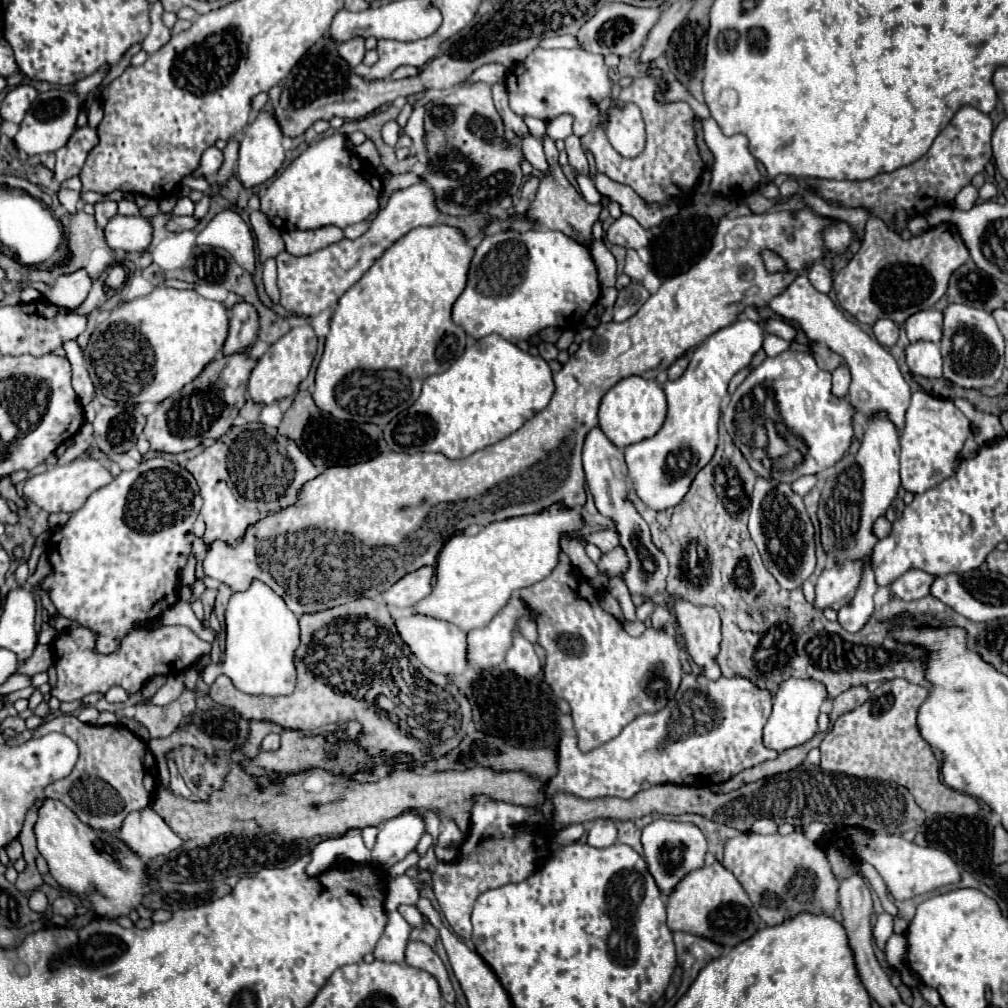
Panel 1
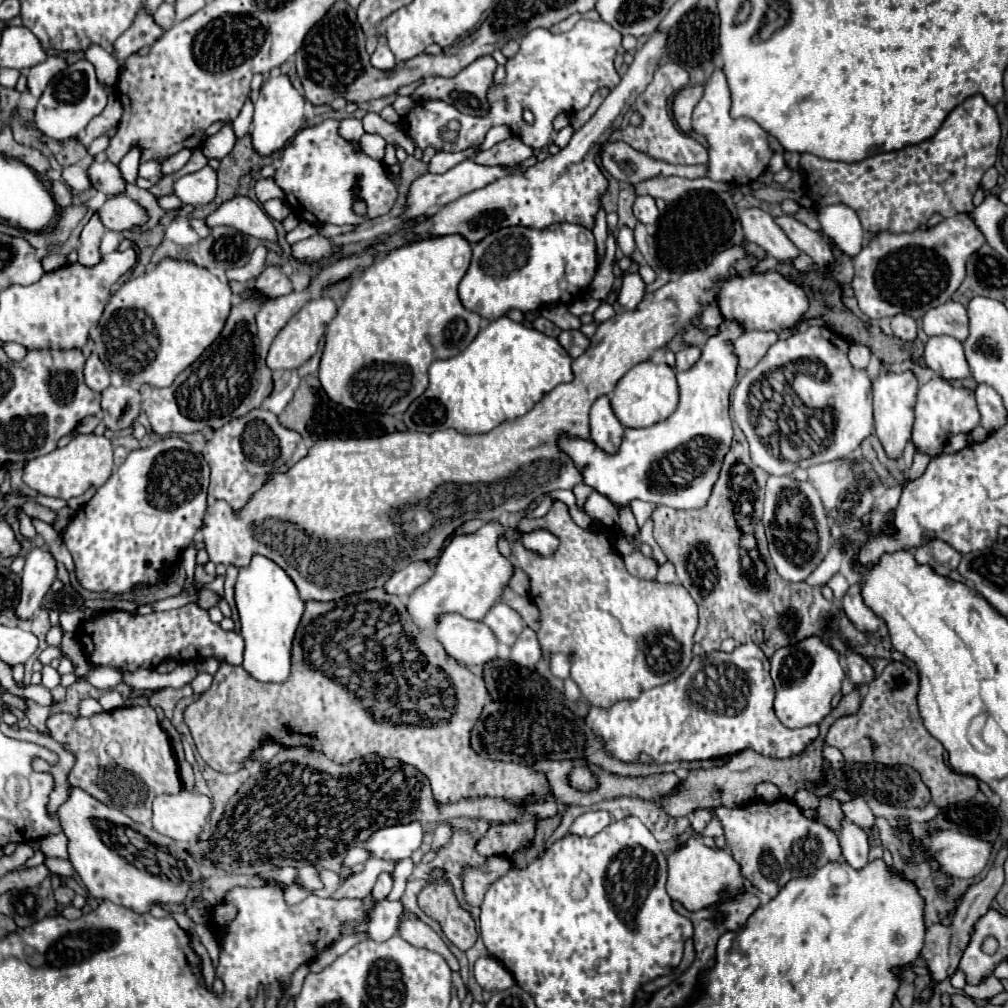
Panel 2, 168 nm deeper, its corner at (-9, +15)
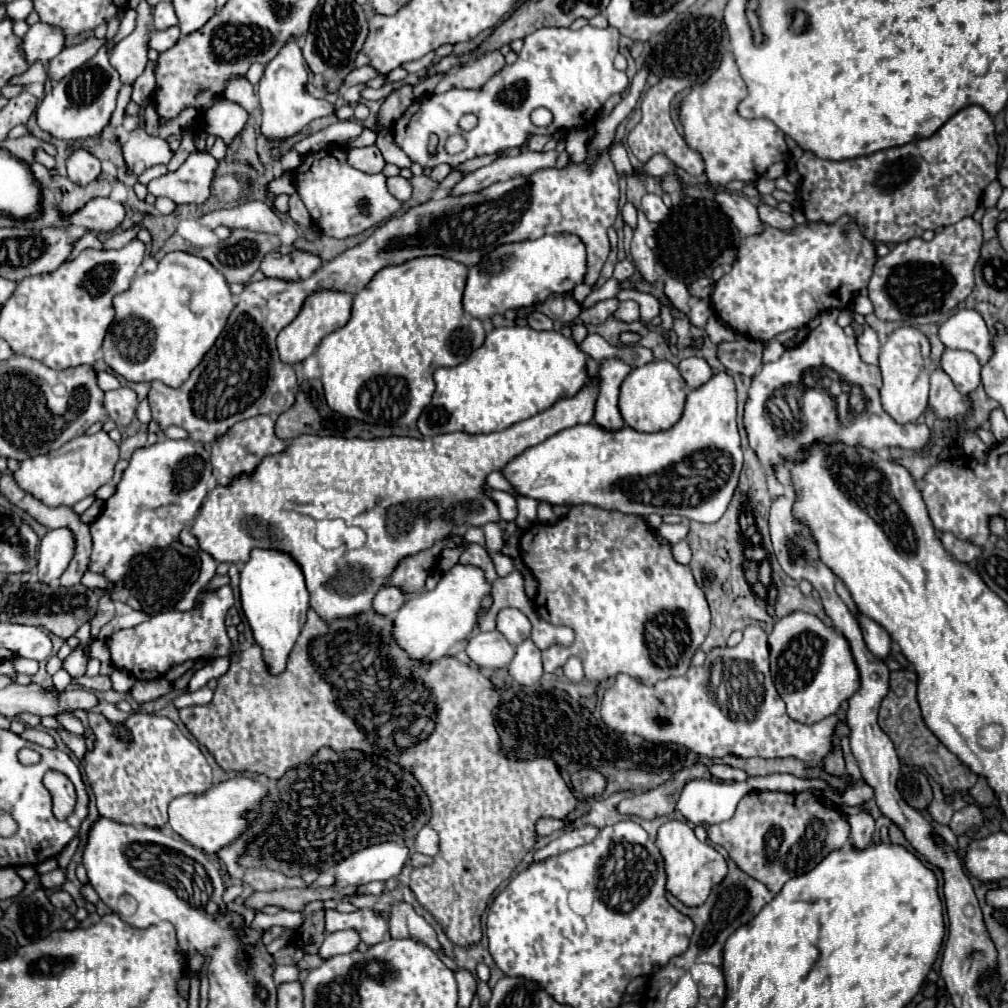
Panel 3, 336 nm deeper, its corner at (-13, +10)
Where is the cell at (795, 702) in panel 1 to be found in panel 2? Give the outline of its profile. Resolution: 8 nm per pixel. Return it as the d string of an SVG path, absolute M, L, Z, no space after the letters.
M818 635L776 649L770 657L770 675L776 685L774 711L778 719L792 729L820 723L830 713L830 701L840 691L842 681L846 677L840 665L840 655Z

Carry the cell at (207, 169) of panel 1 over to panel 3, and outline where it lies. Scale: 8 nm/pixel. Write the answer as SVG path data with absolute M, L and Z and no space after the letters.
M220 100L208 112L204 112L202 128L206 132L212 132L214 136L222 138L224 144L230 146L232 140L246 126L246 120L248 120L248 114L246 114L246 110L240 104Z

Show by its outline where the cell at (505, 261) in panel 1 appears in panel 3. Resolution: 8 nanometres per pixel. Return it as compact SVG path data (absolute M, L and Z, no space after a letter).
M548 234L538 240L502 244L470 266L464 290L464 310L480 320L510 308L536 306L552 294L568 294L586 276L586 246L576 234Z

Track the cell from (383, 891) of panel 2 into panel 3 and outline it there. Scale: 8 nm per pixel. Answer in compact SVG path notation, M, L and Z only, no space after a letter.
M382 842L368 846L344 858L336 868L336 886L358 886L372 880L392 880L396 878L404 864L410 860L410 850L404 844Z

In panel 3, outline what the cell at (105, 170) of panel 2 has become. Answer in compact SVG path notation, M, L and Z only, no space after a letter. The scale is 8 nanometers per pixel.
M86 150L72 152L66 160L66 168L68 168L68 178L80 186L86 186L92 180L98 180L98 176L102 174L100 160Z

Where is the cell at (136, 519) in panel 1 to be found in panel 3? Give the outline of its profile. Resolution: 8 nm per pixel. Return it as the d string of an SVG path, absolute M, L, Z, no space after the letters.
M164 438L154 446L136 450L114 496L104 502L102 514L90 524L90 572L116 584L130 570L130 558L134 554L148 554L150 550L162 550L162 546L178 542L180 532L198 516L210 478L210 454L190 440Z

